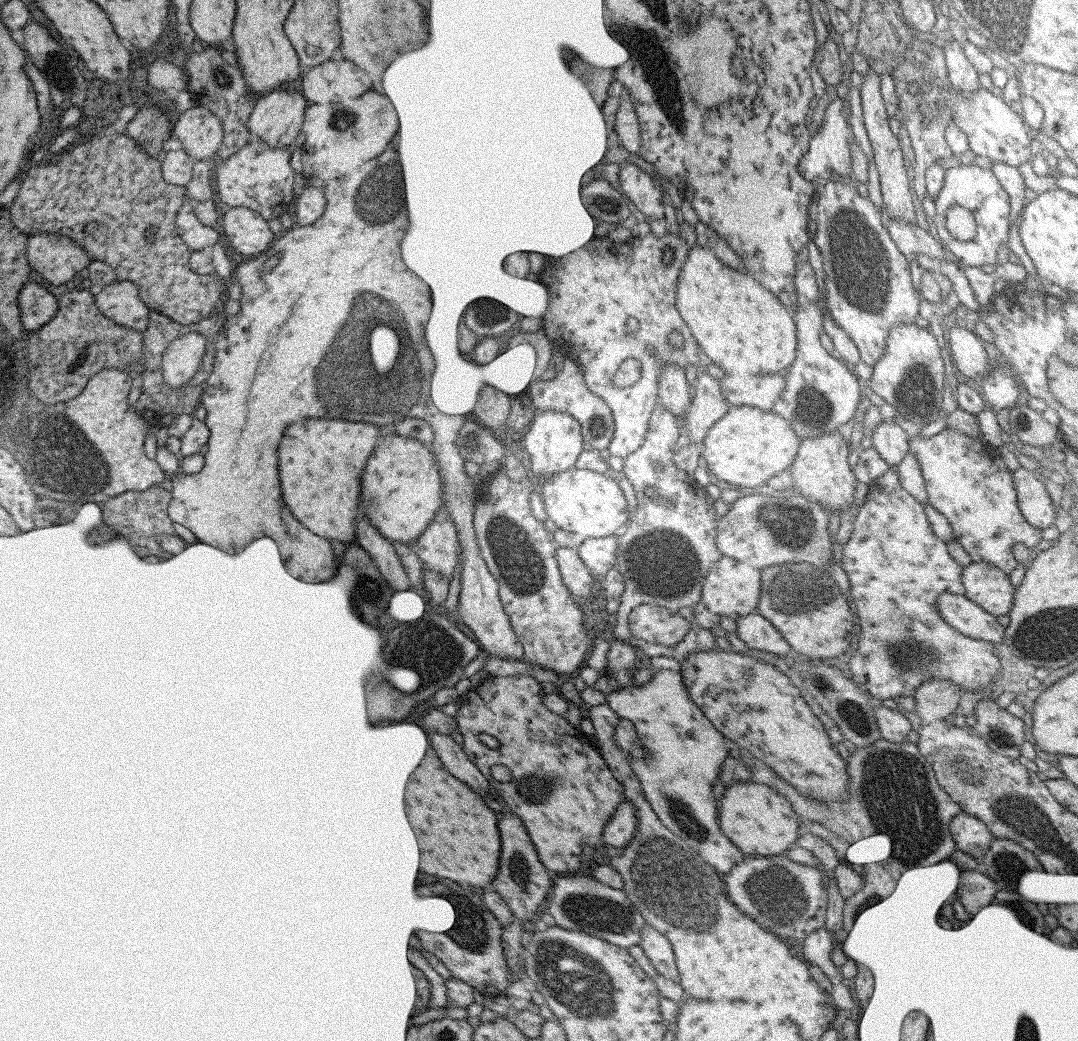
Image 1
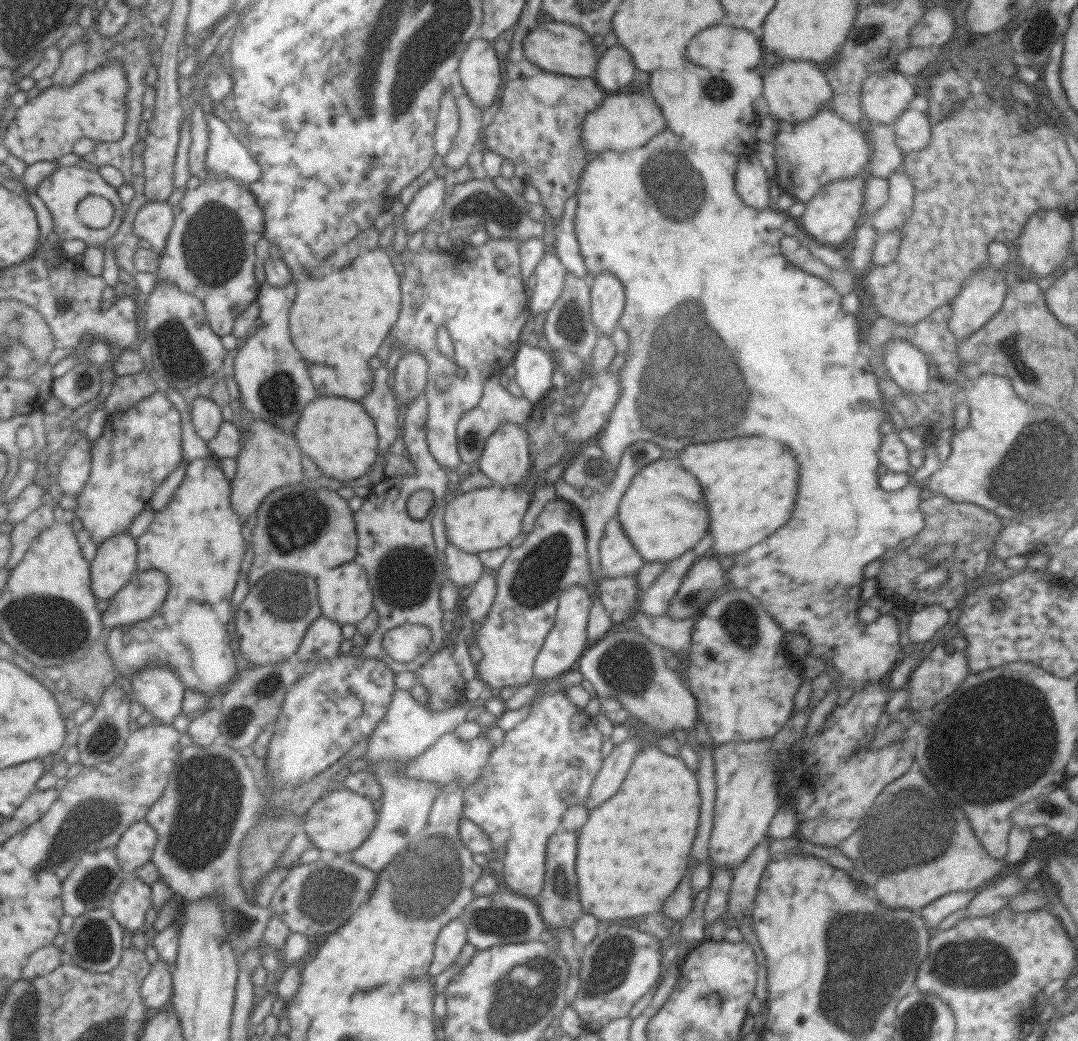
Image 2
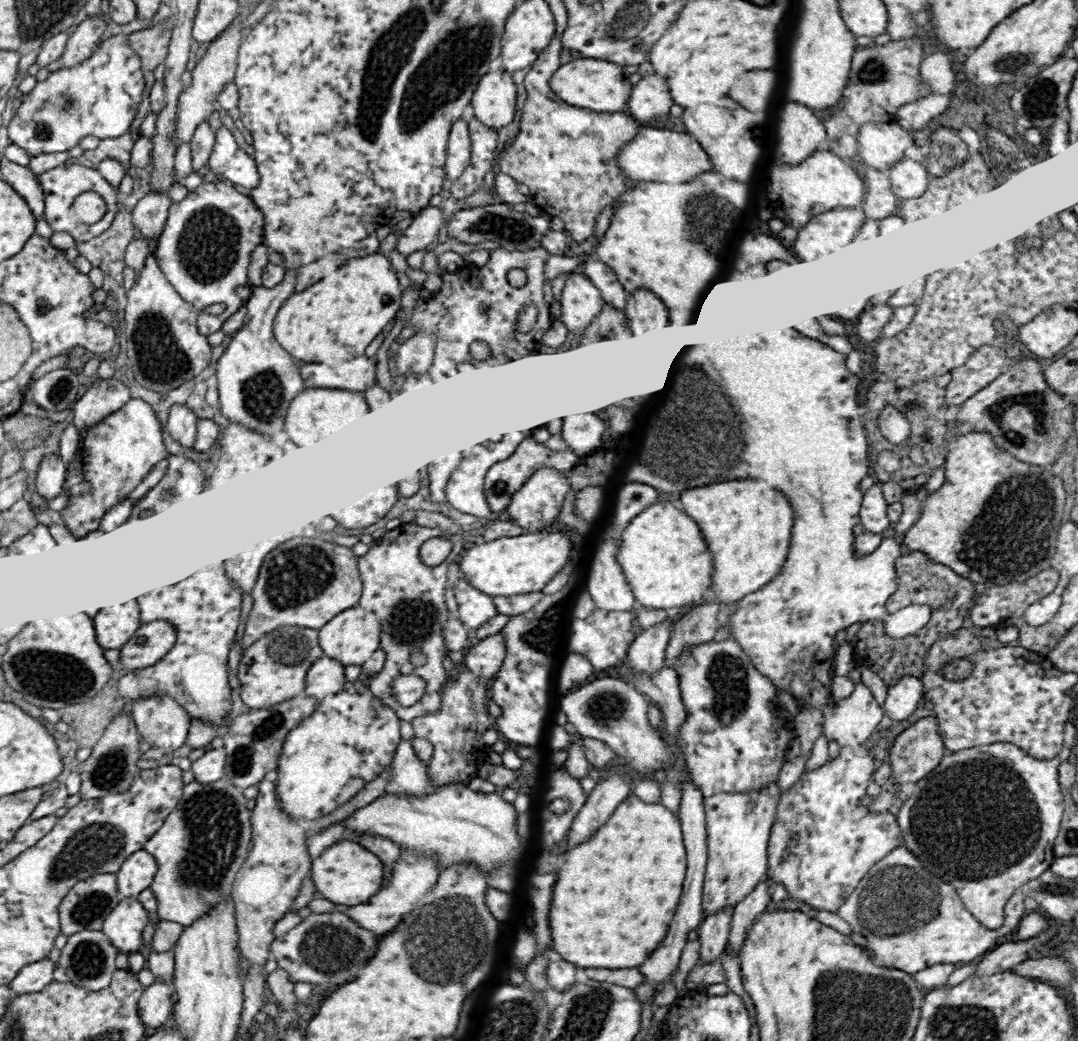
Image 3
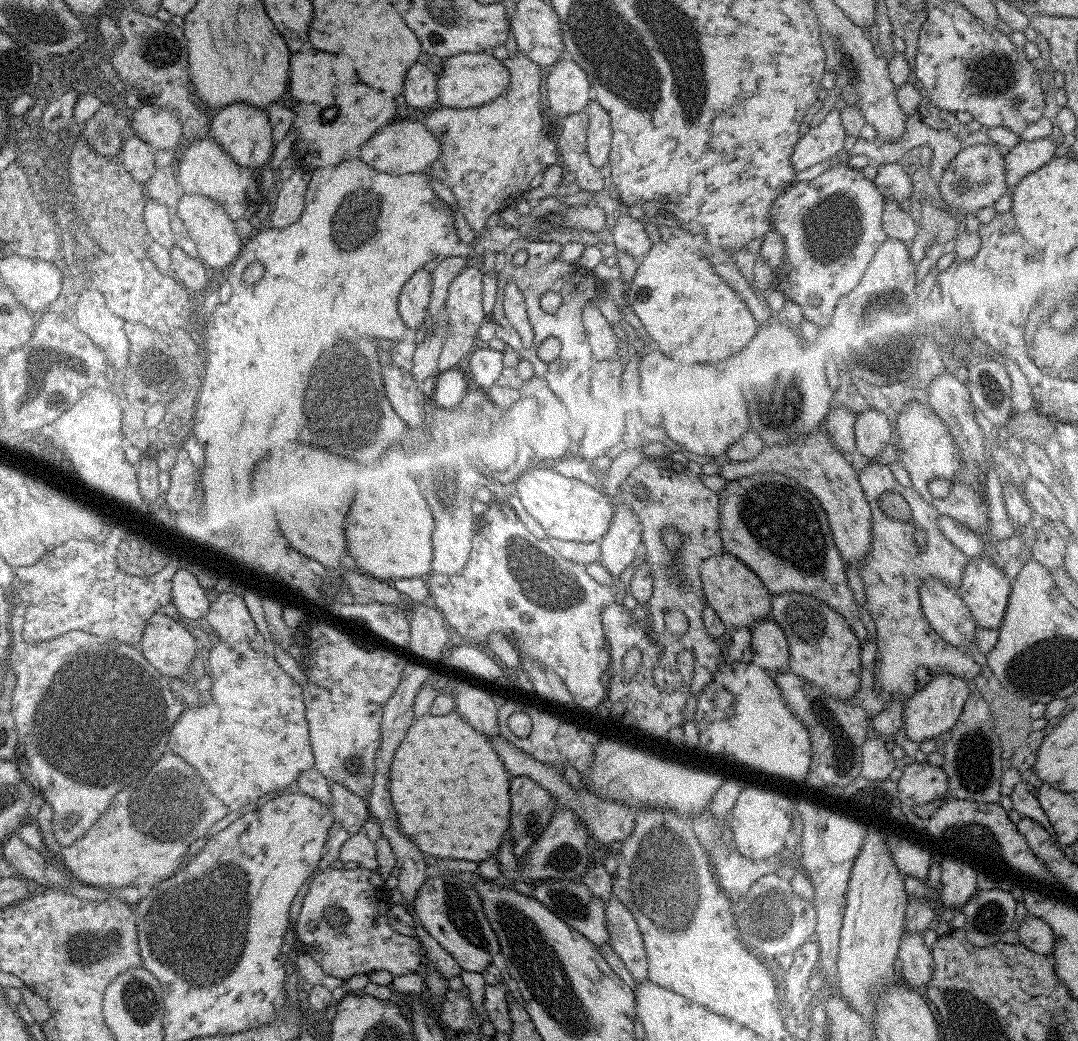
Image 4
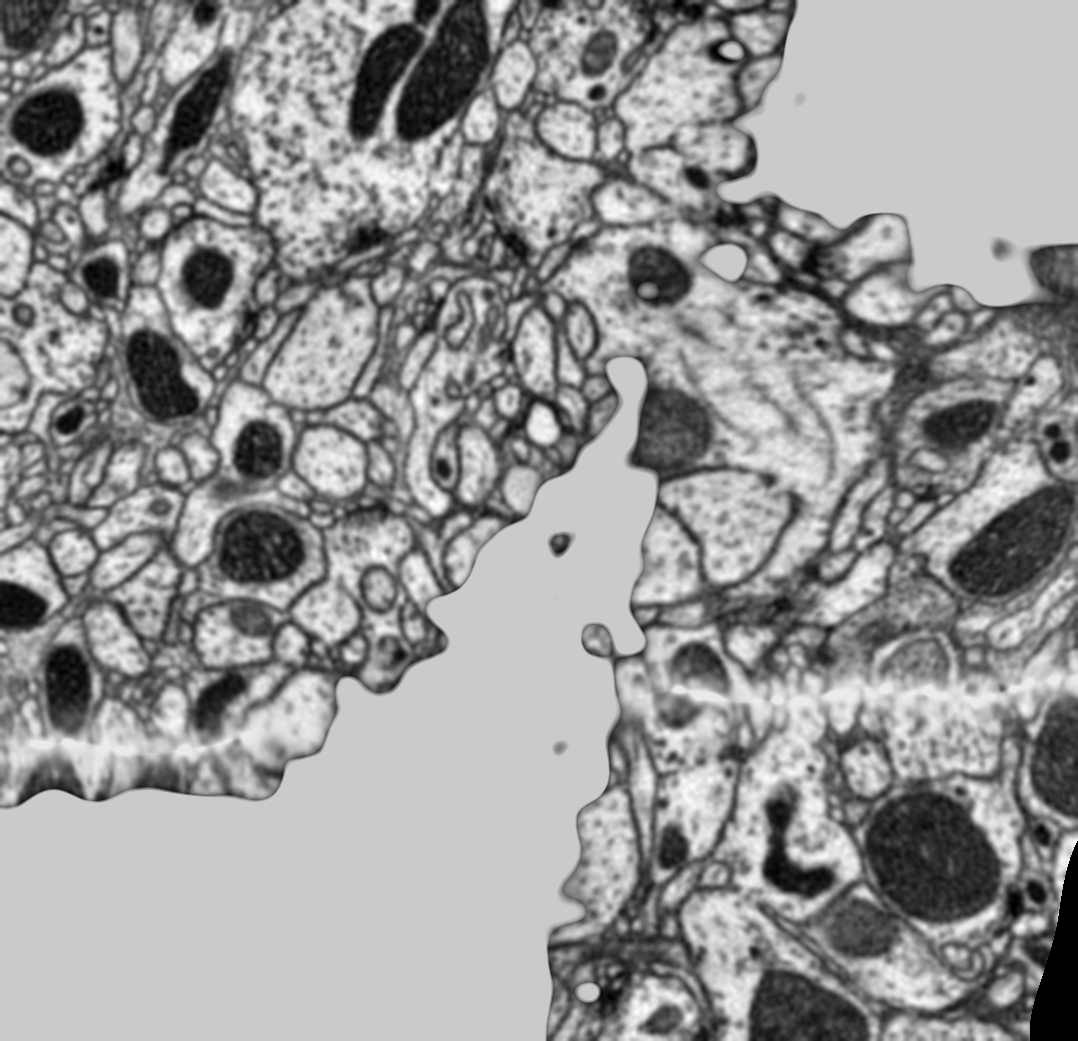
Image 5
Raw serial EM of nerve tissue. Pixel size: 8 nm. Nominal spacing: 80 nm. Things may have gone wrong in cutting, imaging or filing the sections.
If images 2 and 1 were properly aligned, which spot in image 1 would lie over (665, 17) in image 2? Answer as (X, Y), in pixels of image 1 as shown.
(385, 45)

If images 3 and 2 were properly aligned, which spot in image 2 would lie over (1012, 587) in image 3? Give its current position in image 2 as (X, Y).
(1045, 519)

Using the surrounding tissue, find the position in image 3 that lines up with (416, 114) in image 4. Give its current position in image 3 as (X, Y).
(660, 121)

